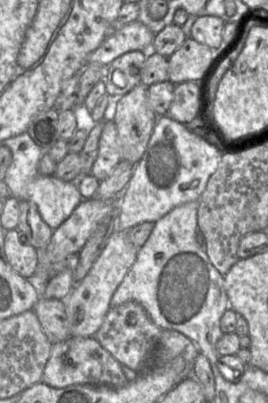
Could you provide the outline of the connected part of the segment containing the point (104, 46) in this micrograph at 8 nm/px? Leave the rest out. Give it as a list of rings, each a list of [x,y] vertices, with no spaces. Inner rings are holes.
[[[141,21],[125,24],[121,30],[106,37],[87,58],[87,64],[108,66],[119,56],[135,50],[151,51],[155,34]]]

